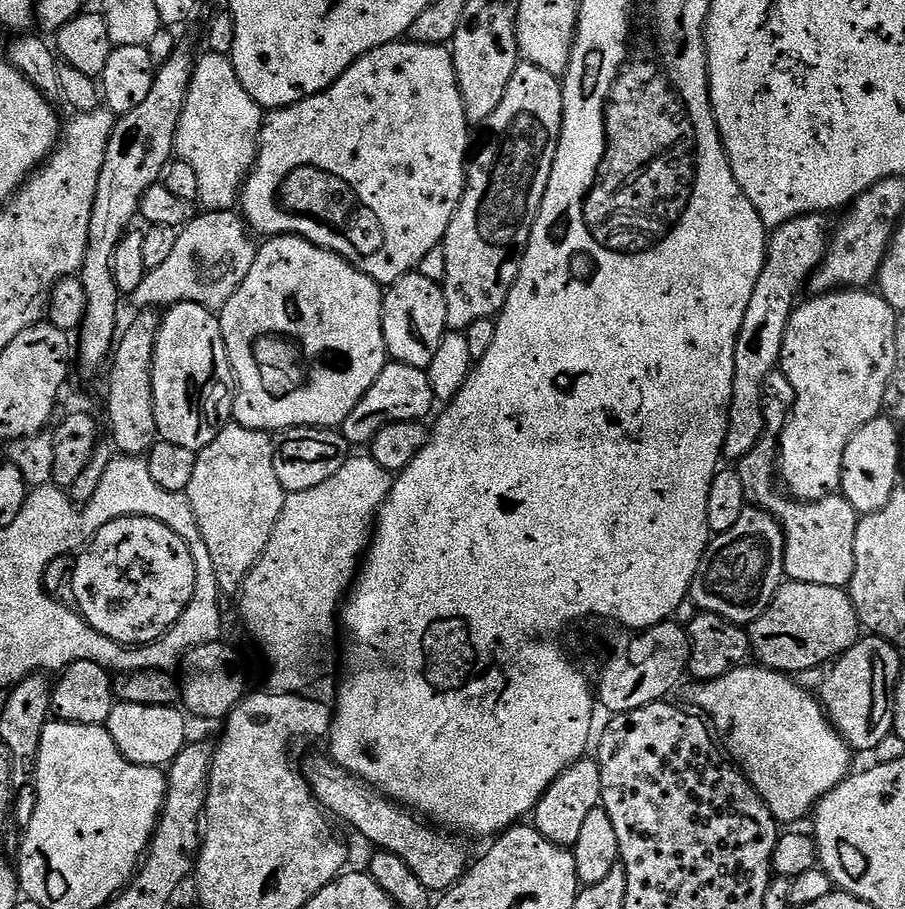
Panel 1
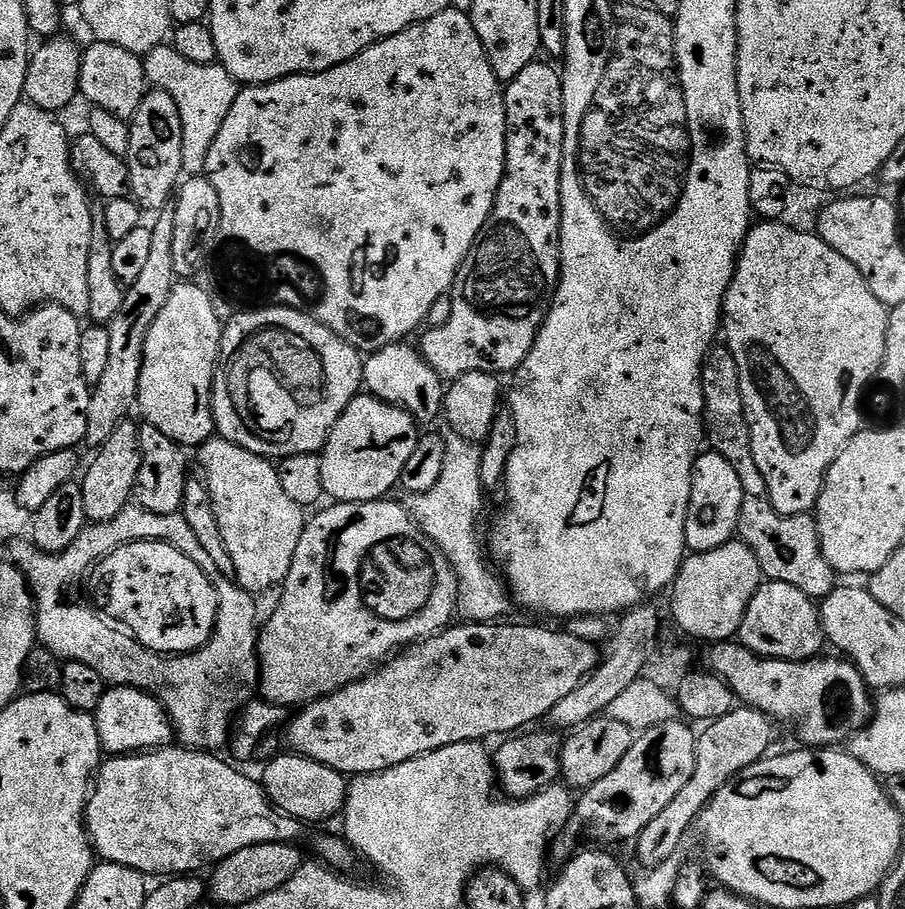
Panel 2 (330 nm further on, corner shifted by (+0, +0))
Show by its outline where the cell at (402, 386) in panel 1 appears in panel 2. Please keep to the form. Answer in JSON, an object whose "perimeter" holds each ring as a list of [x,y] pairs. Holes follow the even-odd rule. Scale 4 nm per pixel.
{"perimeter":[[[361,394],[353,398],[350,406],[346,406],[346,410],[328,435],[320,456],[324,467],[325,497],[346,504],[385,499],[391,493],[388,491],[400,484],[402,474],[406,470],[406,462],[410,462],[410,454],[414,454],[414,446],[418,446],[422,435],[422,429],[419,427],[421,428],[421,425],[416,417],[396,404],[388,404],[387,401],[379,400],[371,394]]]}

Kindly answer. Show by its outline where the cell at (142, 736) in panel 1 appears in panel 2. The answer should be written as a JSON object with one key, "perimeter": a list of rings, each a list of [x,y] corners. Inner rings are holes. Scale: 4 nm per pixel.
{"perimeter":[[[112,686],[95,710],[101,749],[108,754],[143,752],[171,745],[174,725],[164,705],[140,686]]]}

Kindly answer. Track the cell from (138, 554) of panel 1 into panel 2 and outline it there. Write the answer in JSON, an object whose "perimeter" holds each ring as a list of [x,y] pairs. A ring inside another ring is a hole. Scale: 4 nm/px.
{"perimeter":[[[138,540],[123,544],[95,565],[92,575],[98,580],[96,584],[101,594],[98,602],[113,619],[128,624],[130,633],[148,649],[172,655],[176,650],[200,644],[216,629],[217,611],[220,609],[216,587],[193,559],[182,554],[180,548],[169,541]]]}

